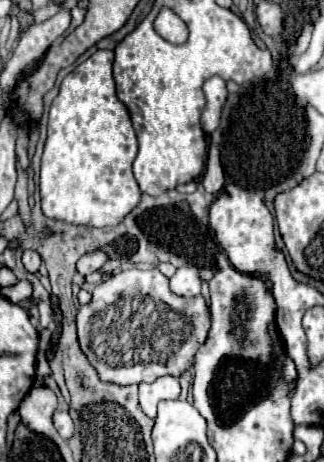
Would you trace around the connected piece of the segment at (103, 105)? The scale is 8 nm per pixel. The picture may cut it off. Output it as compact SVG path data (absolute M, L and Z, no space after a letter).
M98 49L62 79L60 91L52 101L48 117L48 137L44 143L40 169L42 211L50 219L62 219L88 227L118 225L122 217L130 213L130 209L134 209L134 205L138 205L140 201L140 189L132 175L132 163L138 153L138 143L132 129L130 113L126 105L120 103L116 97L112 59L114 53L110 49Z

